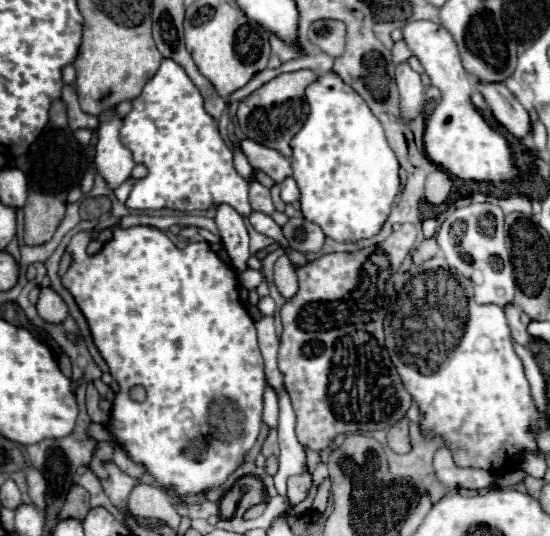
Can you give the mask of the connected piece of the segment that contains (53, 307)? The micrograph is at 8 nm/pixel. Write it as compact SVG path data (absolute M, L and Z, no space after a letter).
M41 288L41 296L39 296L39 302L37 302L37 312L49 324L61 324L67 318L65 302L51 288Z

